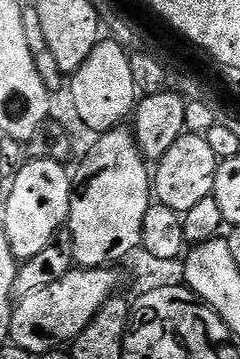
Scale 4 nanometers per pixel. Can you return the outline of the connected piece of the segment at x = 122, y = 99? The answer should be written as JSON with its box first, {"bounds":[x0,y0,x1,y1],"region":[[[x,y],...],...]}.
{"bounds":[69,38,137,133],"region":[[[104,38],[85,57],[85,65],[77,69],[75,74],[70,76],[69,91],[71,87],[71,107],[75,115],[94,133],[114,131],[120,125],[132,118],[137,106],[137,92],[133,85],[133,73],[129,61],[131,55],[128,48],[118,40]]]}

